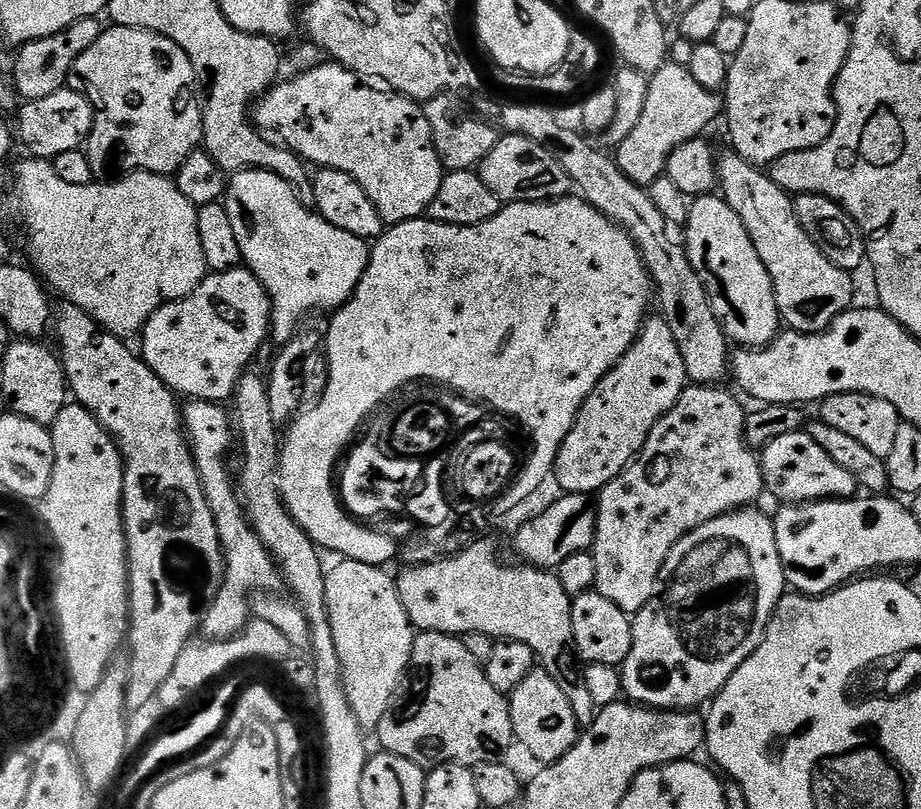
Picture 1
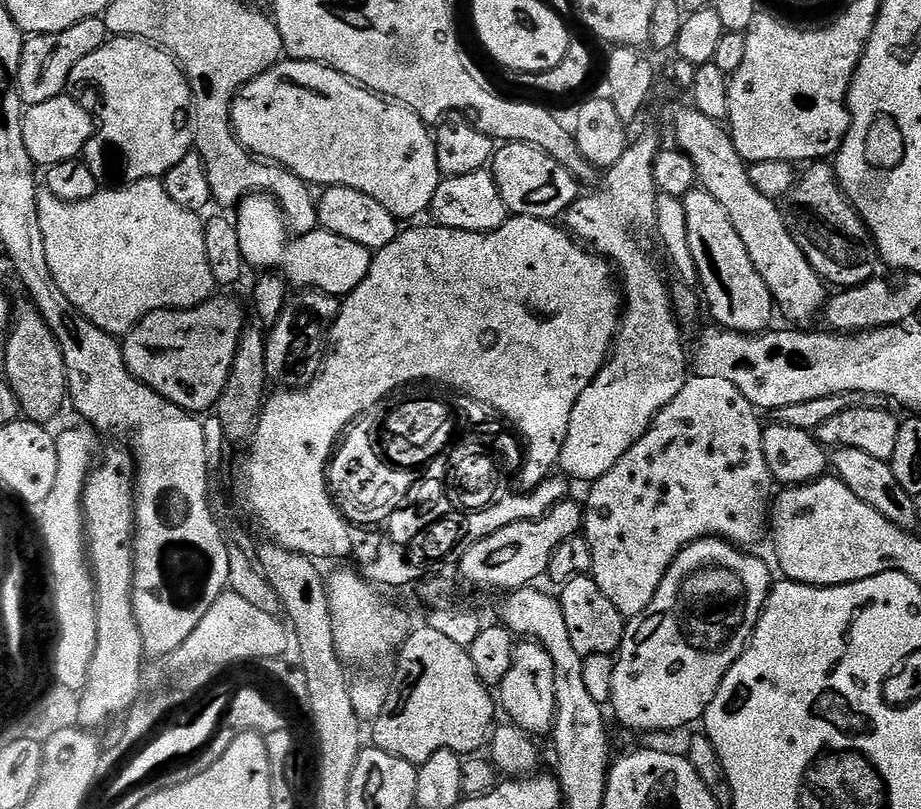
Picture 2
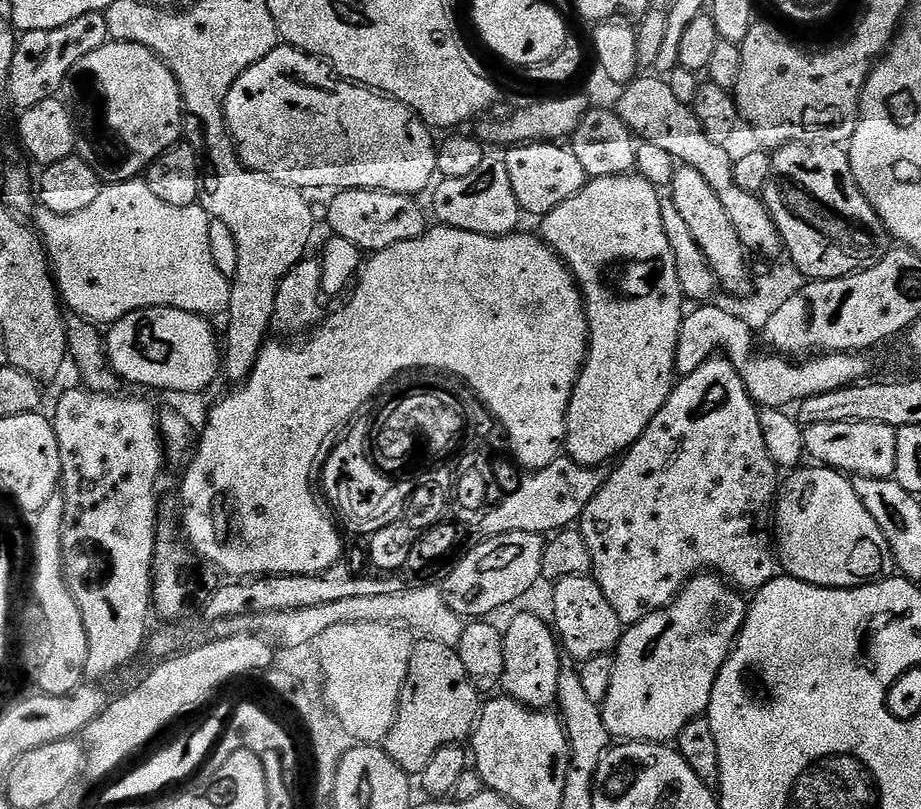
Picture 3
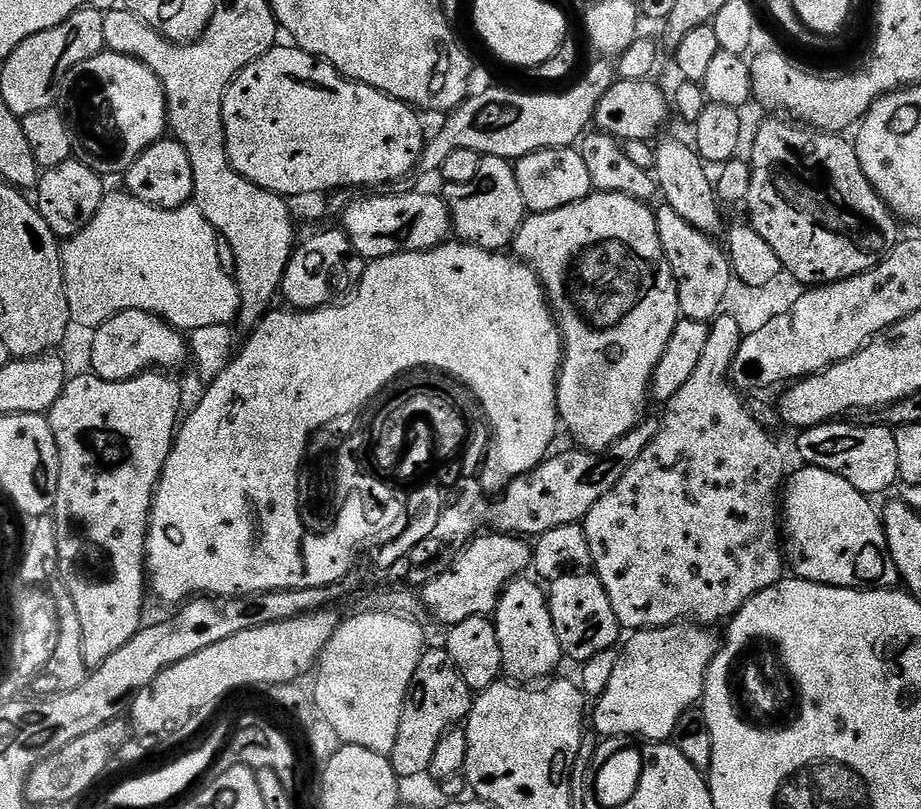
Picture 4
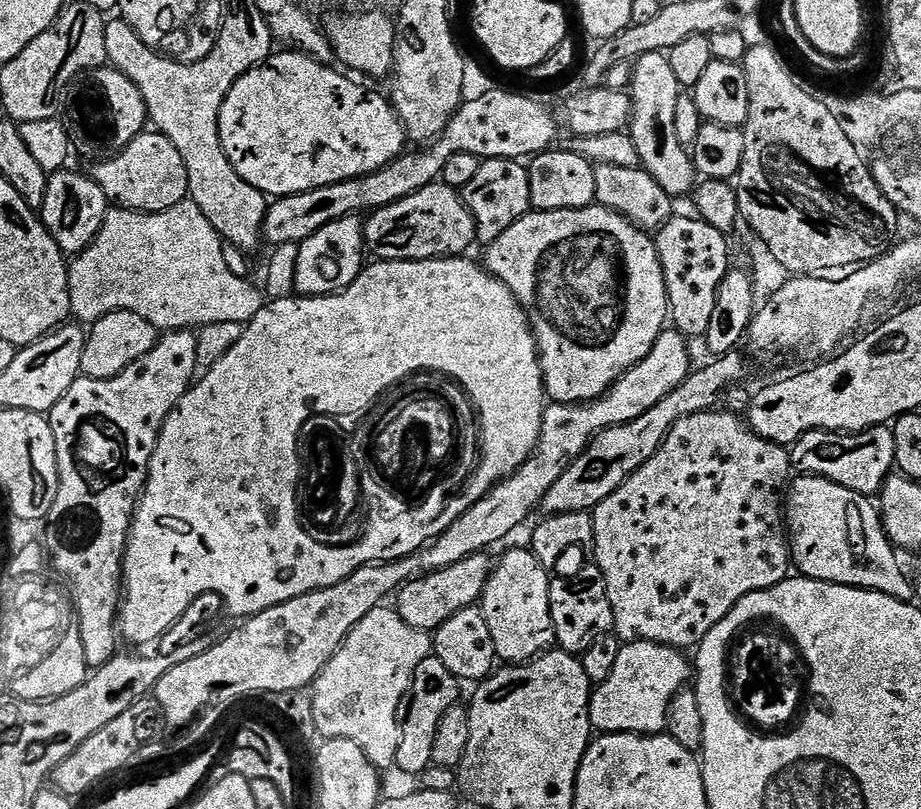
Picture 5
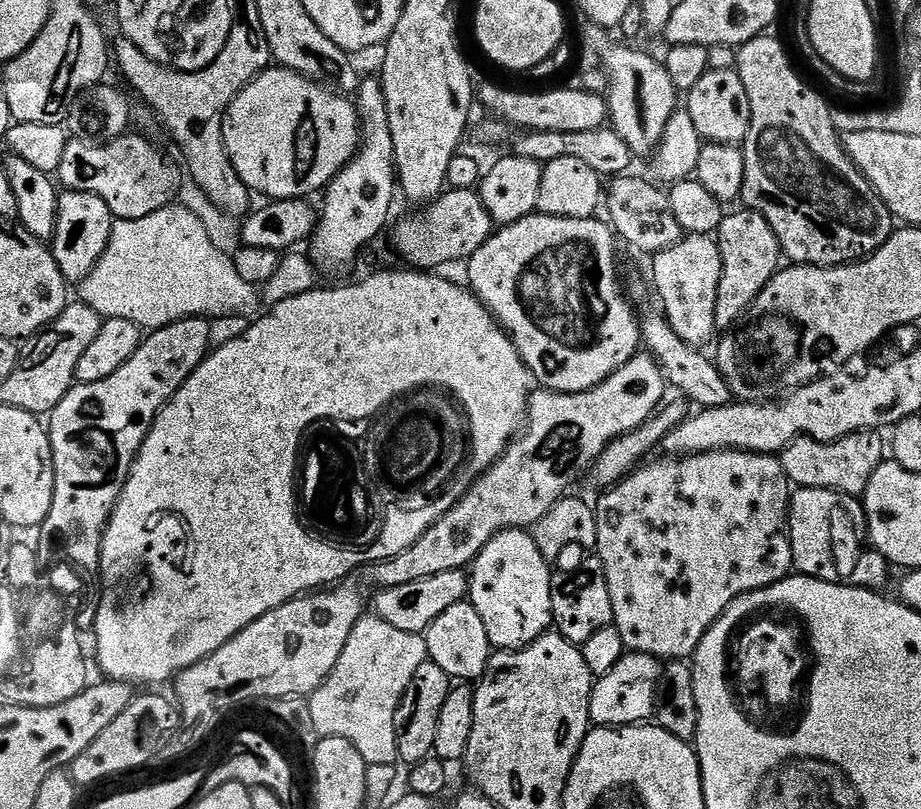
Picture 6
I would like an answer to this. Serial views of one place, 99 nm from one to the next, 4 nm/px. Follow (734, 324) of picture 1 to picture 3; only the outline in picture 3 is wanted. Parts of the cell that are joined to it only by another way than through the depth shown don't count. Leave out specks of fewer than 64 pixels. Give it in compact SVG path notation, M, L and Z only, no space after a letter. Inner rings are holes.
M677 167L670 185L670 198L674 206L678 206L678 214L682 214L686 226L690 226L690 234L694 234L694 242L698 242L702 254L706 254L710 262L710 270L714 270L723 291L725 288L728 292L736 292L743 284L745 287L750 280L750 268L748 272L748 264L744 261L746 249L738 234L734 234L734 225L730 223L718 194L710 190L710 182L706 182L706 178L698 174L698 170Z

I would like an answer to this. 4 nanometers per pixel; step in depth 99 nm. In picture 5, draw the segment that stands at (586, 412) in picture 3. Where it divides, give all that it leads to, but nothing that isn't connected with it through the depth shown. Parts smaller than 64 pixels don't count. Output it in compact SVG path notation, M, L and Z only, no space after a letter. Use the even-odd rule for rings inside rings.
M600 203L590 205L588 208L578 210L550 210L538 212L530 210L502 238L493 244L487 245L488 252L482 259L483 267L488 269L491 276L497 276L503 284L514 294L514 298L521 304L528 314L528 322L532 325L532 333L536 336L536 350L540 354L540 369L544 375L544 391L555 403L558 404L586 404L595 402L624 375L629 372L654 346L654 342L664 331L670 320L668 311L668 291L666 278L662 274L662 262L658 258L656 241L647 231L633 224L622 213L614 209L604 208Z

